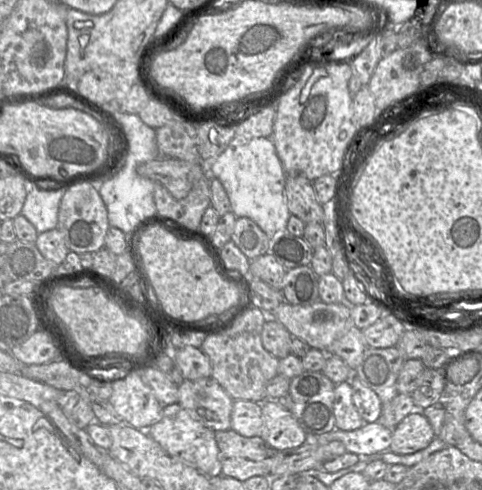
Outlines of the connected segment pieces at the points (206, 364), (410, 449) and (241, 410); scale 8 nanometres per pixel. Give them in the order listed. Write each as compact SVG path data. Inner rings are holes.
M186 346L180 349L169 349L168 352L174 356L184 380L212 377L210 359L201 348Z
M415 409L394 429L390 450L396 454L413 454L433 441L435 432L422 410Z
M234 400L231 429L244 437L261 436L263 424L261 404L248 400Z

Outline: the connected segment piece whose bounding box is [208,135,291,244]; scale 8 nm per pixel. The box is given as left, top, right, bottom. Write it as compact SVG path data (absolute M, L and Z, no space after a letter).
M236 135L226 150L213 163L208 163L208 173L210 181L211 178L217 178L222 183L231 203L231 211L237 218L248 217L253 220L266 233L271 244L286 234L291 215L285 197L286 172L271 139L246 139Z

